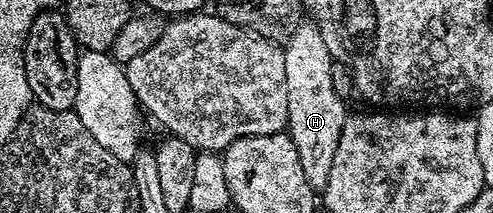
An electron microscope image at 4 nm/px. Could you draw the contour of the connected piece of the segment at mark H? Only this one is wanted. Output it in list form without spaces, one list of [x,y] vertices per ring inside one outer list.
[[[302,22],[283,47],[287,69],[287,133],[293,138],[299,153],[299,165],[303,165],[303,177],[314,189],[323,189],[327,177],[331,177],[331,161],[335,161],[335,149],[339,146],[339,133],[347,118],[346,100],[335,93],[331,69],[335,60],[325,45],[319,29],[312,22]]]

